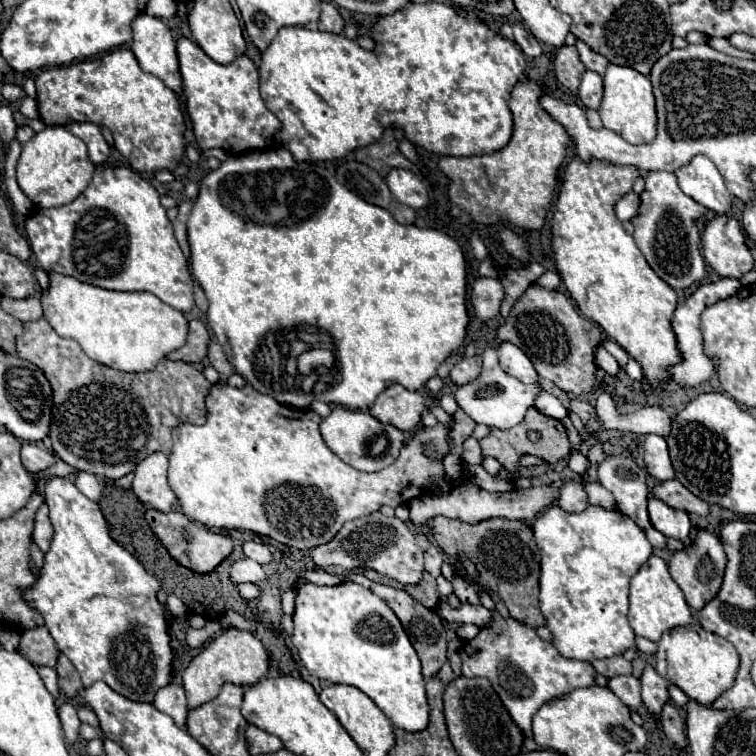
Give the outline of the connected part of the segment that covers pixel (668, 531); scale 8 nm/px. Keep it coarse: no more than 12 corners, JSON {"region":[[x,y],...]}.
{"region":[[660,499],[648,501],[654,529],[682,543],[690,541],[686,511]]}

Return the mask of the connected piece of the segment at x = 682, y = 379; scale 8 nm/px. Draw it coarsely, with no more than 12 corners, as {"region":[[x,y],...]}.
{"region":[[738,279],[700,285],[676,307],[672,329],[684,357],[672,381],[698,387],[714,373],[700,315],[732,297]]}

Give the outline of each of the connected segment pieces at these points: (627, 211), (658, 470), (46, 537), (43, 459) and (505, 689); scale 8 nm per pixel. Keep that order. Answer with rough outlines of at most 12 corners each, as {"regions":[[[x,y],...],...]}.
{"regions":[[[626,193],[616,203],[616,217],[630,221],[640,207],[636,193]],[[646,435],[644,463],[656,481],[674,479],[664,437]],[[42,505],[34,521],[34,543],[48,551],[54,529],[48,507]],[[22,443],[22,465],[36,473],[56,457],[34,443]],[[492,609],[462,675],[490,679],[524,735],[546,701],[596,683],[534,629]]]}

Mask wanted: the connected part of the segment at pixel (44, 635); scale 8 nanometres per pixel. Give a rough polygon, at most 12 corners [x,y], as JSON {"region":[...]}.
{"region":[[46,627],[22,631],[18,653],[56,667],[60,651]]}

